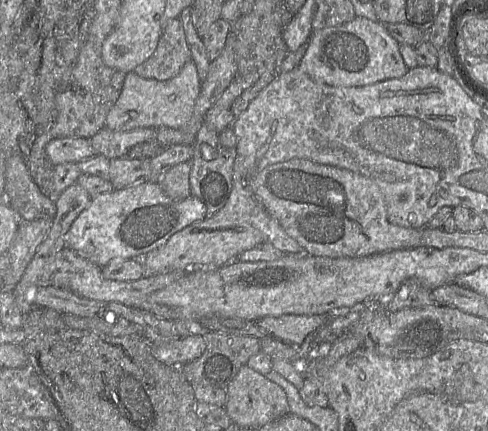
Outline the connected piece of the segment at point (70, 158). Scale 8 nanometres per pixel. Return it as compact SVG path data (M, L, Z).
M53 138L45 147L53 166L63 163L79 163L96 156L90 140L85 138Z

